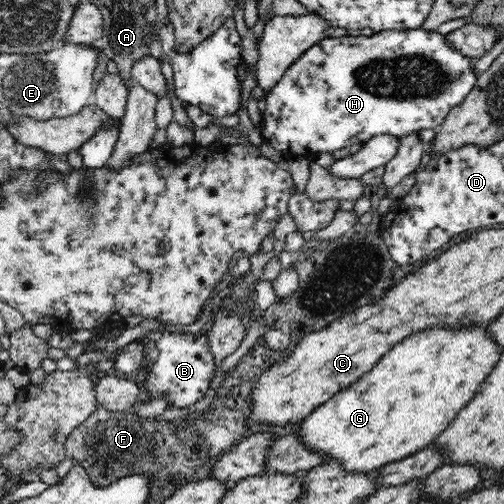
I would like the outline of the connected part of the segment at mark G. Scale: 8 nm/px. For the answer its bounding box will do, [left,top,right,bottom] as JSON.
[298,325,502,473]

